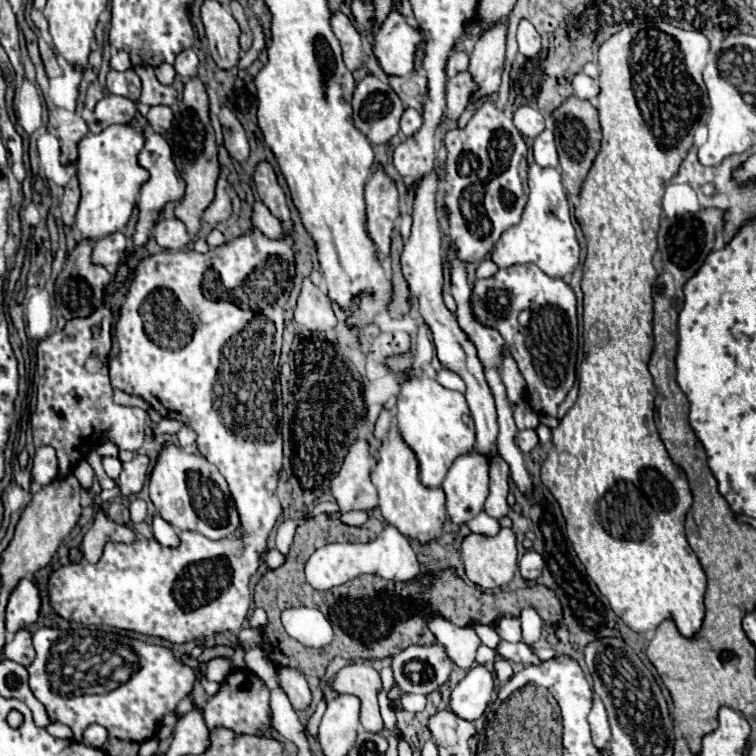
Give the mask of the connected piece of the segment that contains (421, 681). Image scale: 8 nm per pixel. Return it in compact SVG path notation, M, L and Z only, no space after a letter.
M434 643L430 647L412 645L392 657L392 671L394 671L394 683L400 687L402 693L432 693L438 691L448 681L452 663L448 661L440 643Z

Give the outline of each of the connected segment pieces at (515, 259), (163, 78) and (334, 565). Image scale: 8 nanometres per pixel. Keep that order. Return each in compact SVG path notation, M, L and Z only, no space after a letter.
M532 163L528 169L528 187L530 195L522 213L522 221L504 231L504 235L494 245L490 259L498 267L534 263L550 277L568 277L578 265L580 247L570 221L570 209L566 191L560 181L560 171Z
M163 63L162 65L155 67L154 72L158 81L164 85L171 85L176 76L176 71L173 65L167 63Z
M386 525L386 529L380 533L380 537L372 543L364 545L324 545L314 551L314 555L306 563L306 579L314 589L332 589L336 585L342 585L358 575L374 573L384 579L396 579L396 581L412 581L420 573L420 565L416 559L416 553L408 539L396 531L396 527Z

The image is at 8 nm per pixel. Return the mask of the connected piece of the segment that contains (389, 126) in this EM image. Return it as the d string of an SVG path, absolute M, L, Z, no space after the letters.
M368 73L358 83L352 105L356 127L372 143L388 143L400 131L404 107L386 79Z

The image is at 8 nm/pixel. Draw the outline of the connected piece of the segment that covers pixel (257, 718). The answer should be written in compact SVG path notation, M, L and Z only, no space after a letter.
M248 671L248 681L242 681L242 673L232 673L222 685L220 691L208 699L206 707L202 709L202 715L206 719L206 725L210 729L224 725L234 729L236 733L250 733L250 735L260 735L260 729L270 725L270 691L268 687Z

